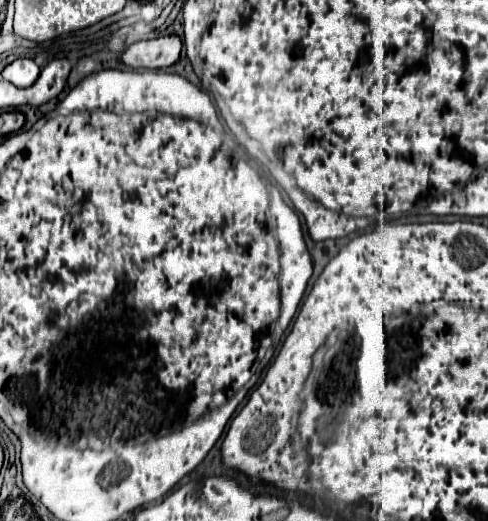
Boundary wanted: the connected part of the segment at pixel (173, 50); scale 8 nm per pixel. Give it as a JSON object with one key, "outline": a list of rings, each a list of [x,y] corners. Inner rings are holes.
{"outline":[[[177,35],[137,41],[121,53],[121,63],[131,69],[167,69],[181,53],[181,39]]]}

